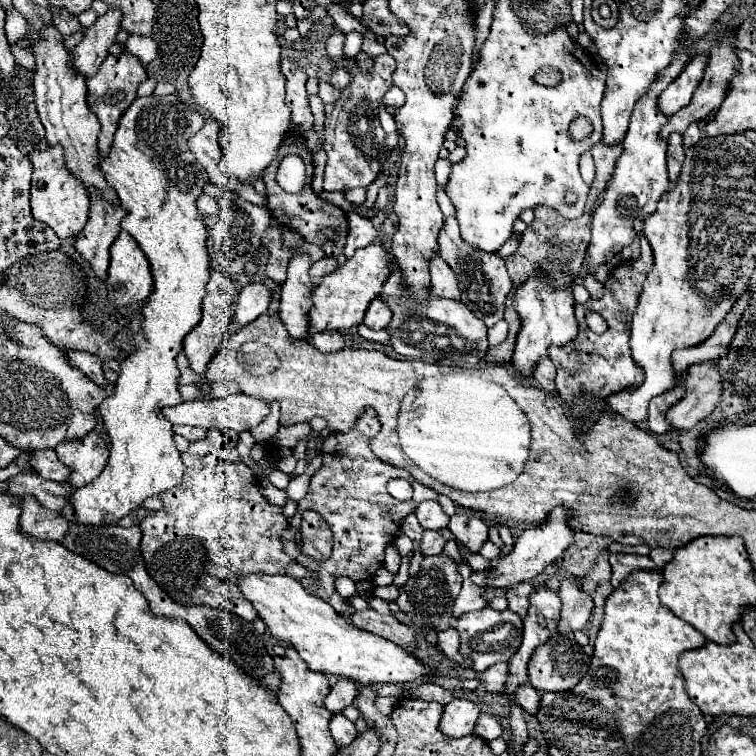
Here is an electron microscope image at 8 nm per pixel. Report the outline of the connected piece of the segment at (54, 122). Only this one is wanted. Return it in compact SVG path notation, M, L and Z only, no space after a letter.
M50 25L42 31L42 39L32 43L32 51L36 57L36 71L34 71L34 105L40 115L40 121L46 129L46 141L50 145L62 145L66 167L74 177L78 177L86 187L96 185L102 189L104 197L108 201L120 203L114 189L108 185L108 181L102 177L102 171L98 169L98 149L96 139L100 133L100 123L96 115L86 105L86 79L72 71L68 67L70 63L70 51L62 45L60 31Z

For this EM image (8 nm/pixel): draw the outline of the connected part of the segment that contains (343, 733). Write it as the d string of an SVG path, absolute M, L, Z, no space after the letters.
M336 713L332 719L330 719L330 733L332 733L332 739L336 741L338 747L346 747L354 741L354 737L358 735L356 727L352 721L348 721L342 713Z

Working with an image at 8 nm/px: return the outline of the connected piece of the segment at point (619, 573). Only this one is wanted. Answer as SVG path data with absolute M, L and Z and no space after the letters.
M610 555L610 565L612 565L612 587L620 587L624 577L636 569L654 569L654 563L650 557L642 555Z

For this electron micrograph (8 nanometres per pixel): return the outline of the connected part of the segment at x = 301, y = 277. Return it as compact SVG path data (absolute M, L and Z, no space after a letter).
M296 255L288 265L288 279L282 285L280 295L280 321L284 323L288 335L298 341L306 341L306 327L310 327L308 313L312 305L310 293L310 259L306 255Z

